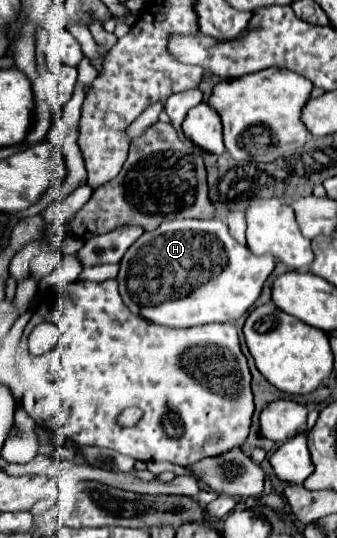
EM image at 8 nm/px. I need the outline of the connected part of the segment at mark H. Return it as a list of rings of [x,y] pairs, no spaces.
[[[171,219],[159,229],[141,235],[127,249],[119,265],[119,293],[133,315],[165,327],[195,327],[237,321],[261,295],[263,283],[275,267],[275,259],[271,255],[253,255],[233,239],[227,223],[219,219]]]

